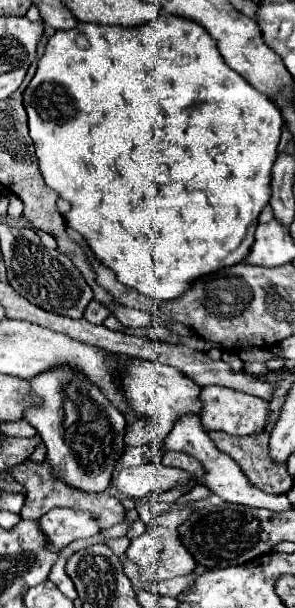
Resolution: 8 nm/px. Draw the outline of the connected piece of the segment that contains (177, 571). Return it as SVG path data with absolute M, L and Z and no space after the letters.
M192 509L162 513L162 515L158 515L158 519L152 525L146 527L144 535L140 535L138 539L132 539L126 553L140 567L142 581L146 581L146 583L164 581L164 579L172 579L172 577L178 577L178 575L190 575L196 569L196 561L192 559L192 555L188 555L188 551L184 551L184 545L180 543L180 539L176 539L178 525L190 513L192 513Z

